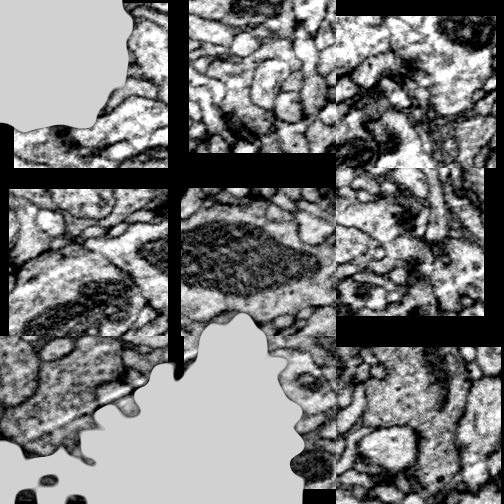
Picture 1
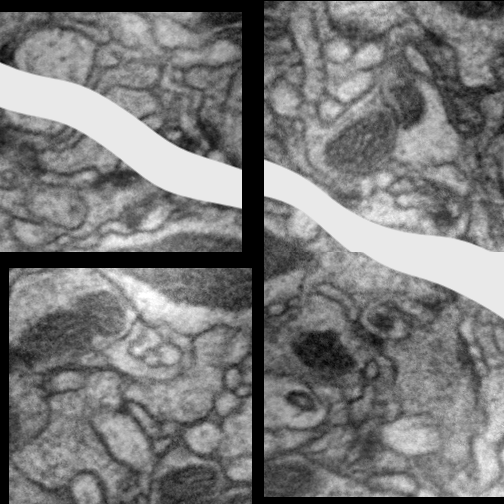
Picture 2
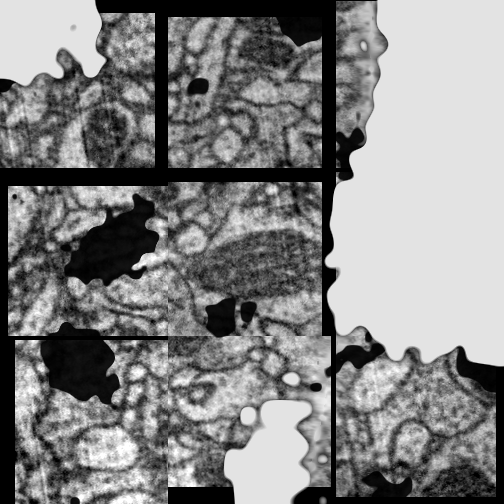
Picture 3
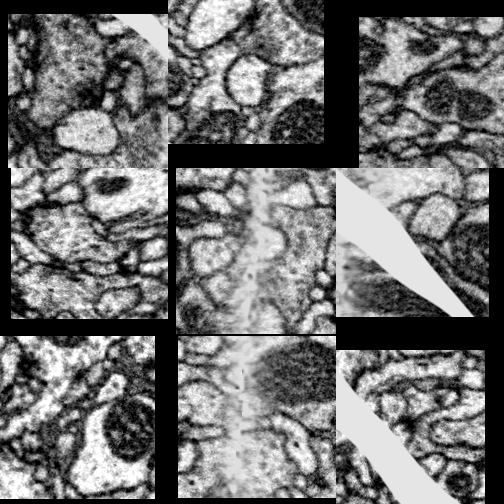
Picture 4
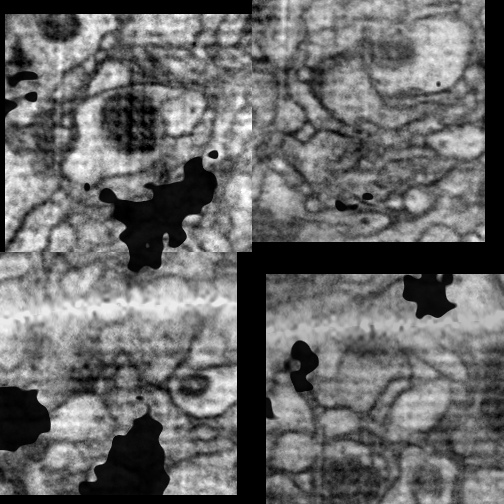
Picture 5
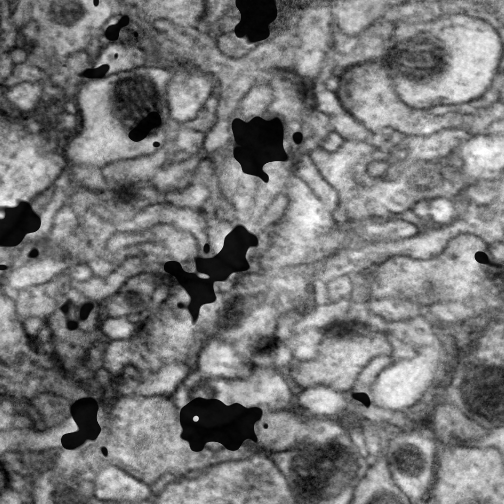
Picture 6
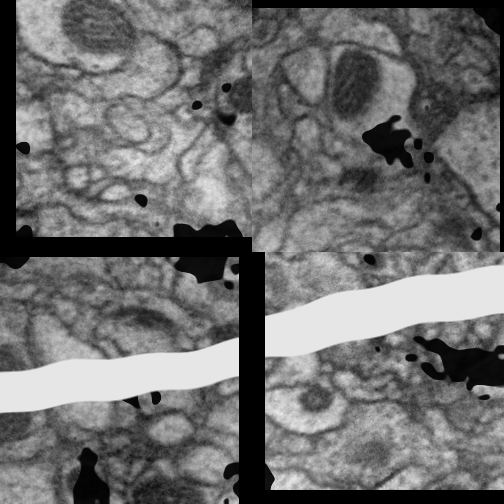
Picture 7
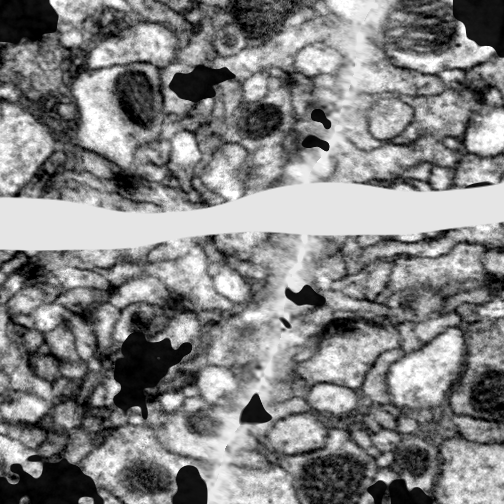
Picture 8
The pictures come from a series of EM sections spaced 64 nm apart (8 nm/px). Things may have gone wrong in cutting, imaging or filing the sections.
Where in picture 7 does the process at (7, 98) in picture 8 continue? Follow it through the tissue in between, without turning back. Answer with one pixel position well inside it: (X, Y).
(475, 82)

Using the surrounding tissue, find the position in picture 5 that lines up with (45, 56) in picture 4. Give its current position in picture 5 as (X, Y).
(43, 338)

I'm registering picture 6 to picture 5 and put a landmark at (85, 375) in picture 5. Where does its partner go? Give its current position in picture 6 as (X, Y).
(93, 386)

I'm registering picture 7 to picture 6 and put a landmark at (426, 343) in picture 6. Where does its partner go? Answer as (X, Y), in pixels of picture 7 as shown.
(60, 324)

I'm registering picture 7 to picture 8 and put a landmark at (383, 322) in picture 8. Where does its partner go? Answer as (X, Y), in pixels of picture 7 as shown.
(110, 308)

